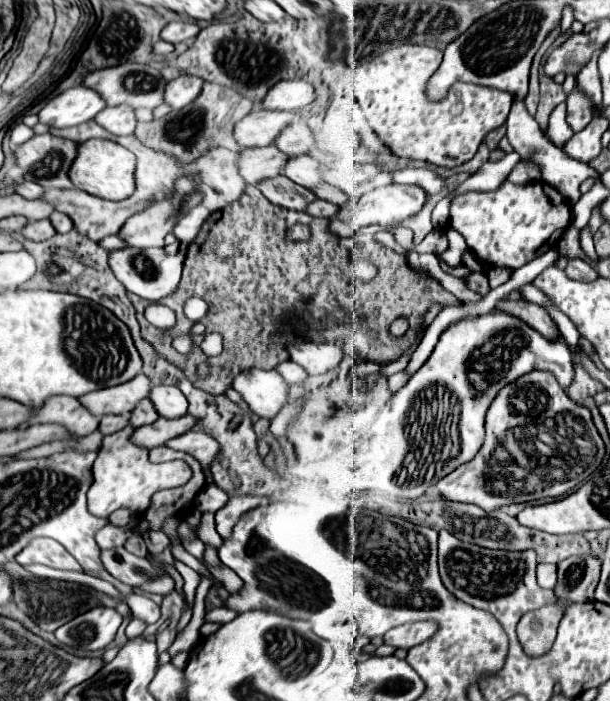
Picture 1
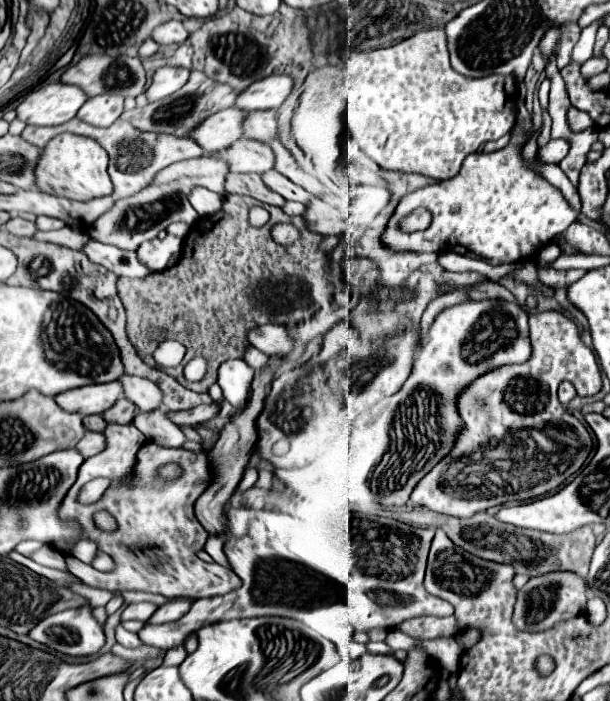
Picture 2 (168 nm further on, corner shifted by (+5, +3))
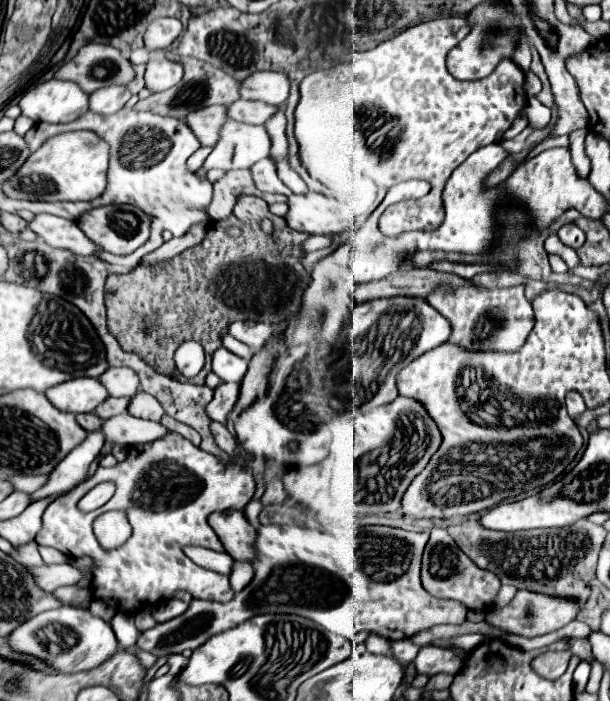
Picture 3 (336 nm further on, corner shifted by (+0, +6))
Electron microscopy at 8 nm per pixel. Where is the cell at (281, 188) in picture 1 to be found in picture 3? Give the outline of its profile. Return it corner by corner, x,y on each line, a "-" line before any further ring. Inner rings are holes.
229,170
229,172
225,172
225,176
215,182
215,192
221,196
223,216
231,214
231,208
237,202
239,196
243,196
243,194
259,196
257,188
253,186
249,170

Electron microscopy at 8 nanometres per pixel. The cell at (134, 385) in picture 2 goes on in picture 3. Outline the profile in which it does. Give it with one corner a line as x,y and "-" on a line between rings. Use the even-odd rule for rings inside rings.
107,368
99,382
105,386
109,396
127,396
131,398
135,392
139,392
139,380
131,368

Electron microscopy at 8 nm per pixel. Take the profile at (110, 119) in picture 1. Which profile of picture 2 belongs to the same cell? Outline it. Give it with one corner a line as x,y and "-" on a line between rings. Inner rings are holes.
118,95
90,97
78,111
78,119
94,127
110,127
124,111
124,99

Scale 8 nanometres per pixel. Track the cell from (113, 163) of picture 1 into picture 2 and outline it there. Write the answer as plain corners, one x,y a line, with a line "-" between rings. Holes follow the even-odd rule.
62,133
44,147
36,175
40,191
76,201
90,201
94,197
110,195
112,191
112,181
108,175
108,153
98,141
90,137
78,137
74,133

